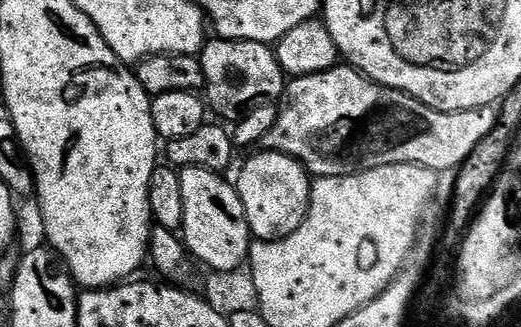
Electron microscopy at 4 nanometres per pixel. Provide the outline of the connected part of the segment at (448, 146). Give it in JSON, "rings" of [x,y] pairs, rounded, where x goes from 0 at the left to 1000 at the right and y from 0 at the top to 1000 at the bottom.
{"rings":[[[649,193],[641,208],[603,229],[562,235],[551,251],[539,330],[530,349],[526,388],[507,416],[503,443],[524,468],[545,468],[580,498],[601,544],[670,541],[701,529],[718,511],[743,505],[808,505],[820,517],[873,523],[883,502],[948,401],[952,385],[952,321],[916,333],[881,333],[869,346],[843,346],[795,303],[783,284],[737,263],[701,235],[689,211],[666,193]]]}

